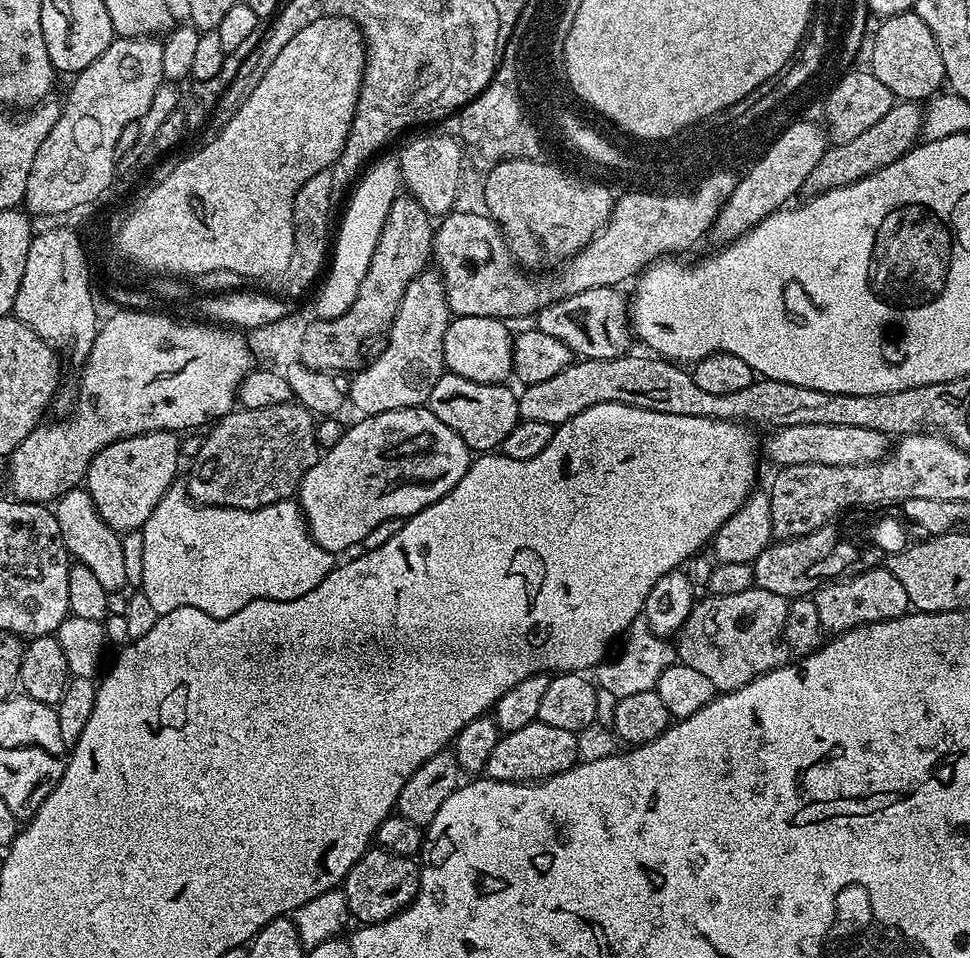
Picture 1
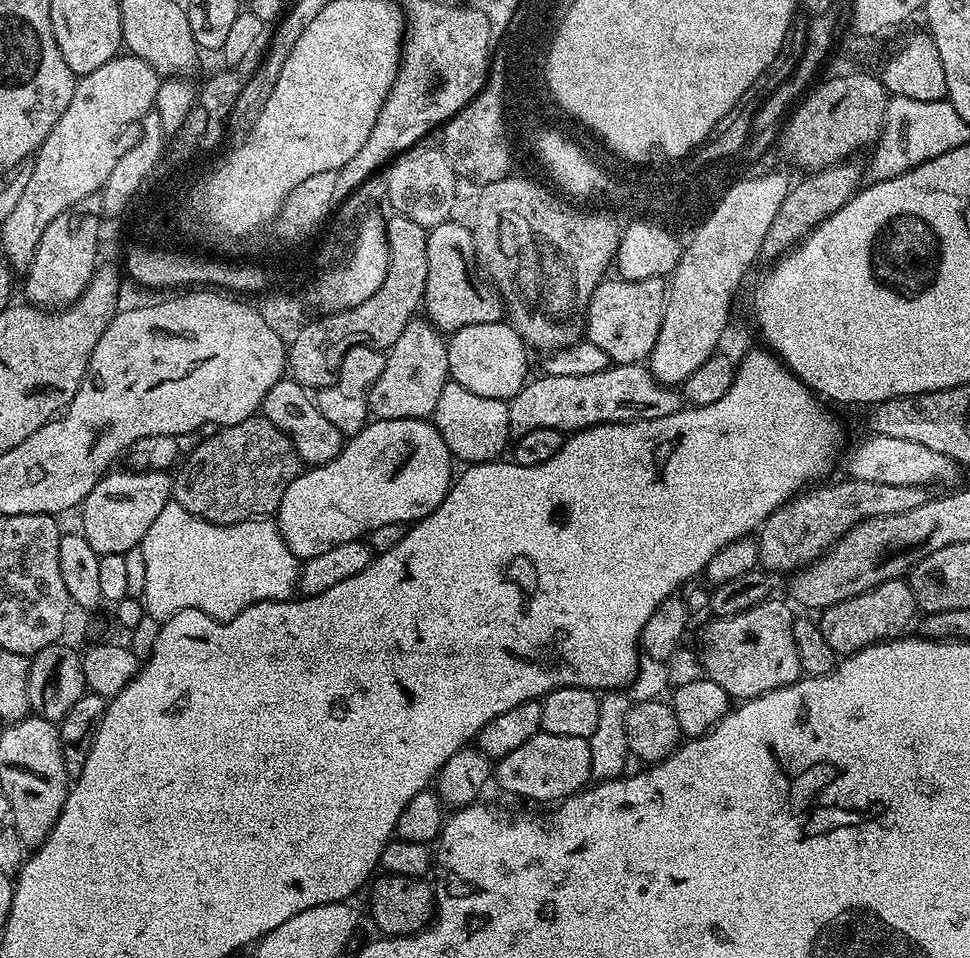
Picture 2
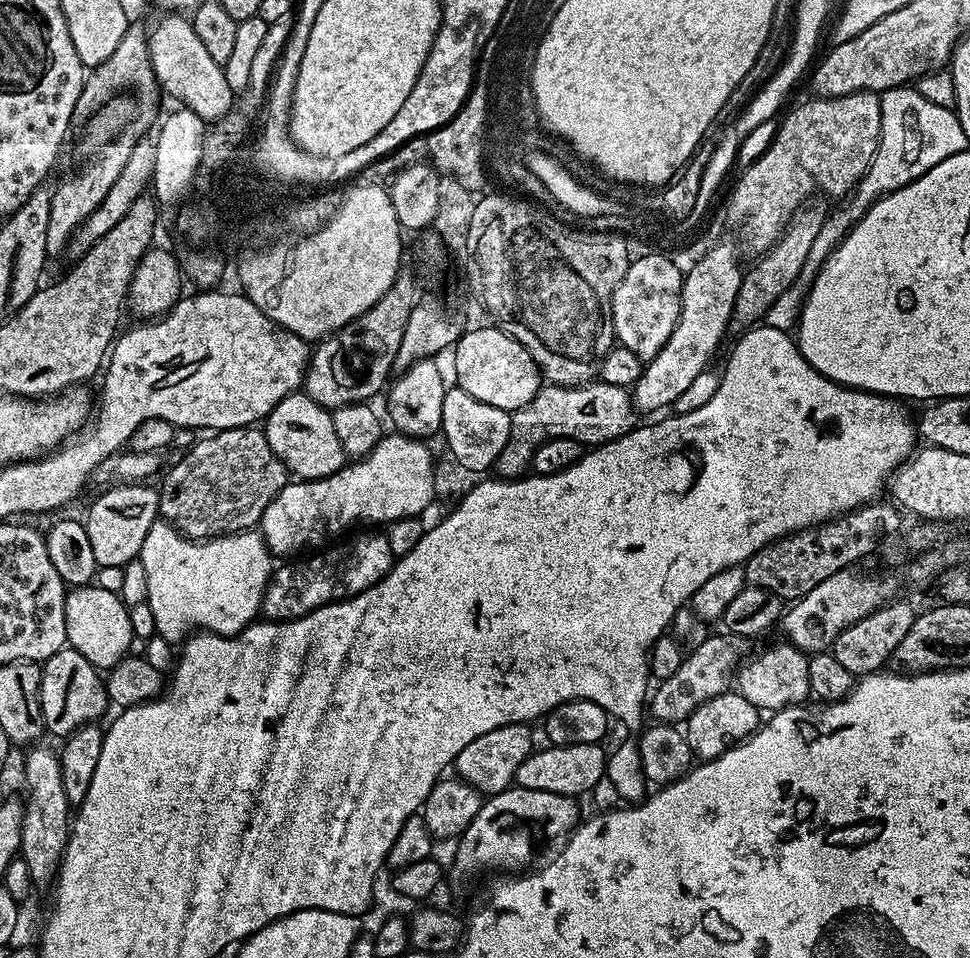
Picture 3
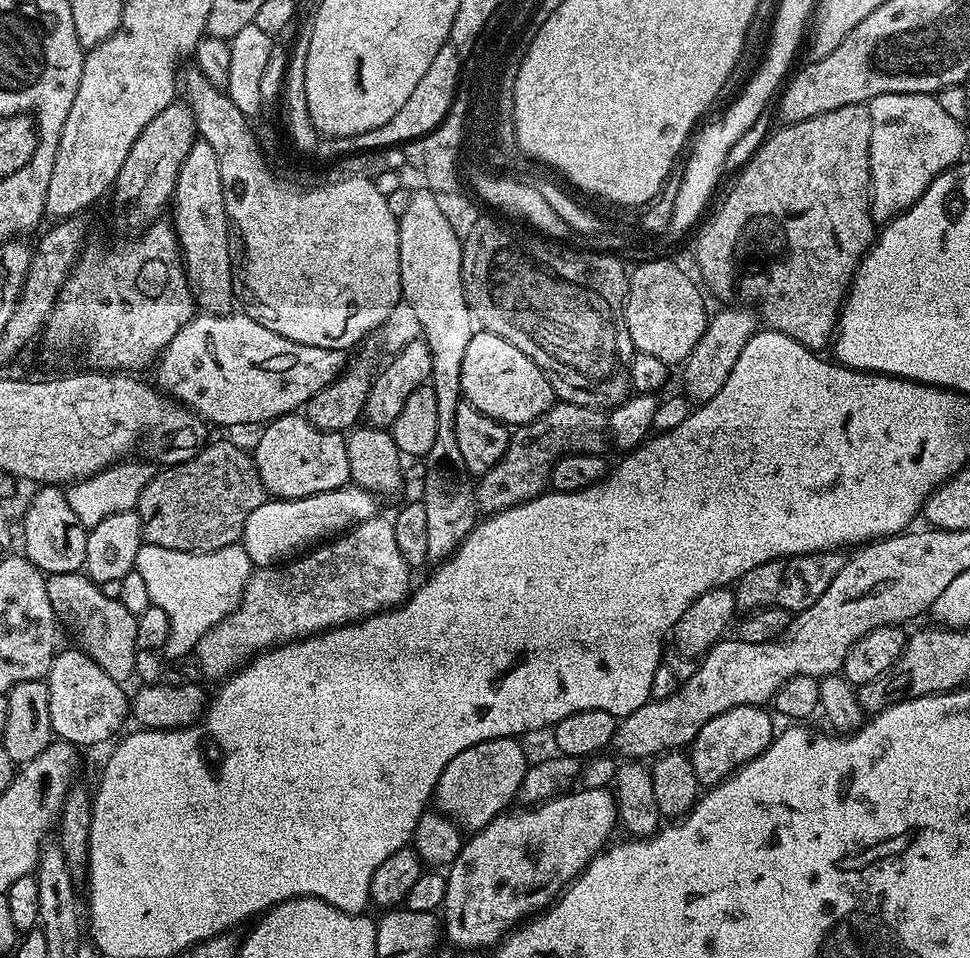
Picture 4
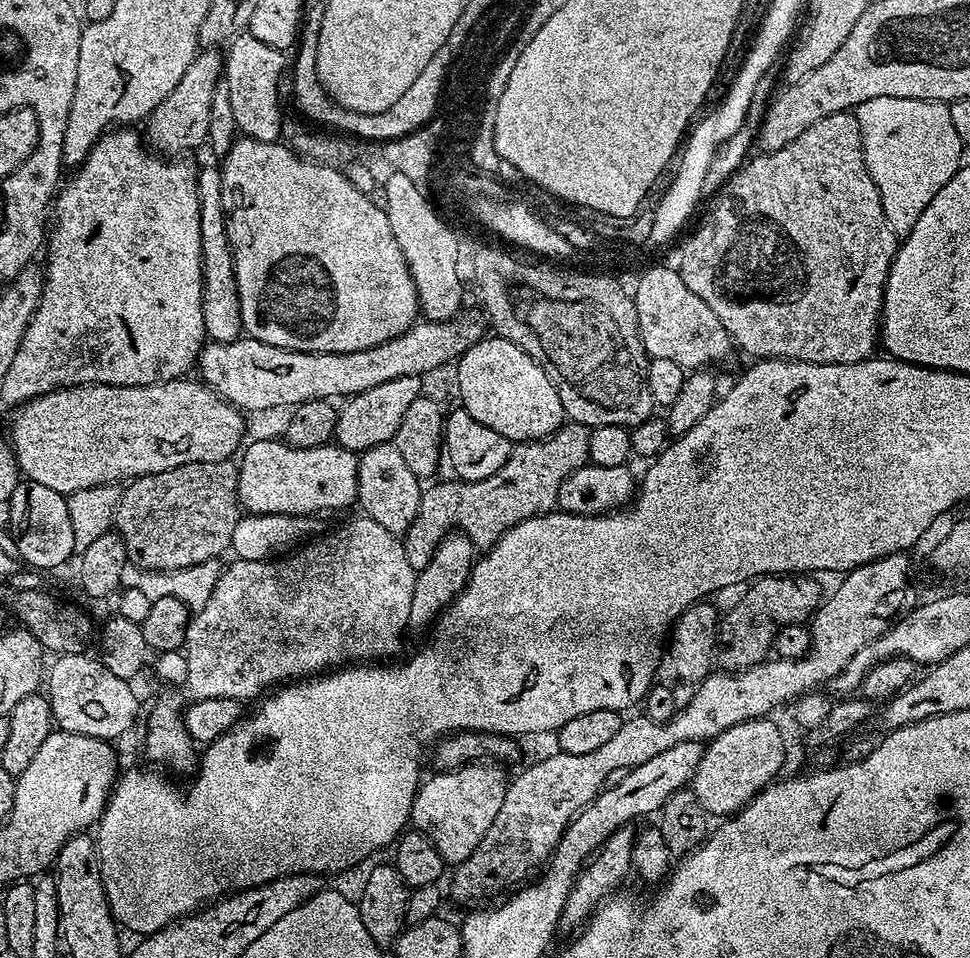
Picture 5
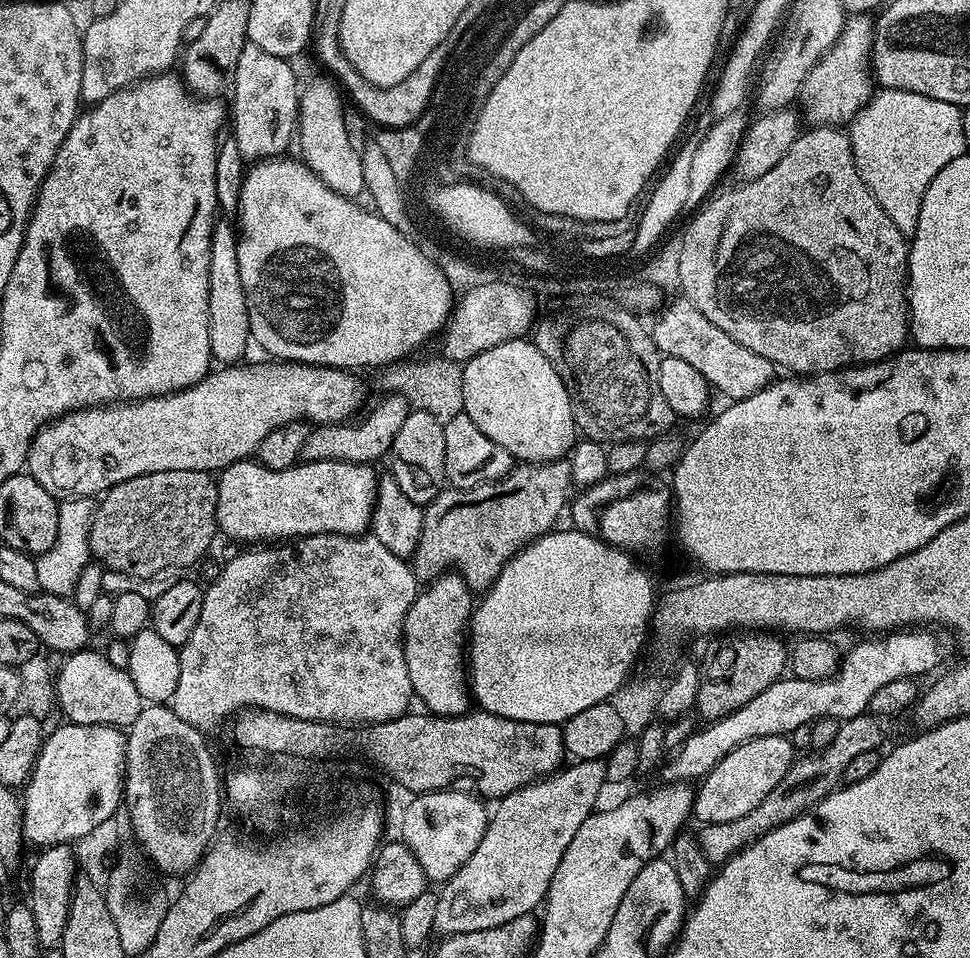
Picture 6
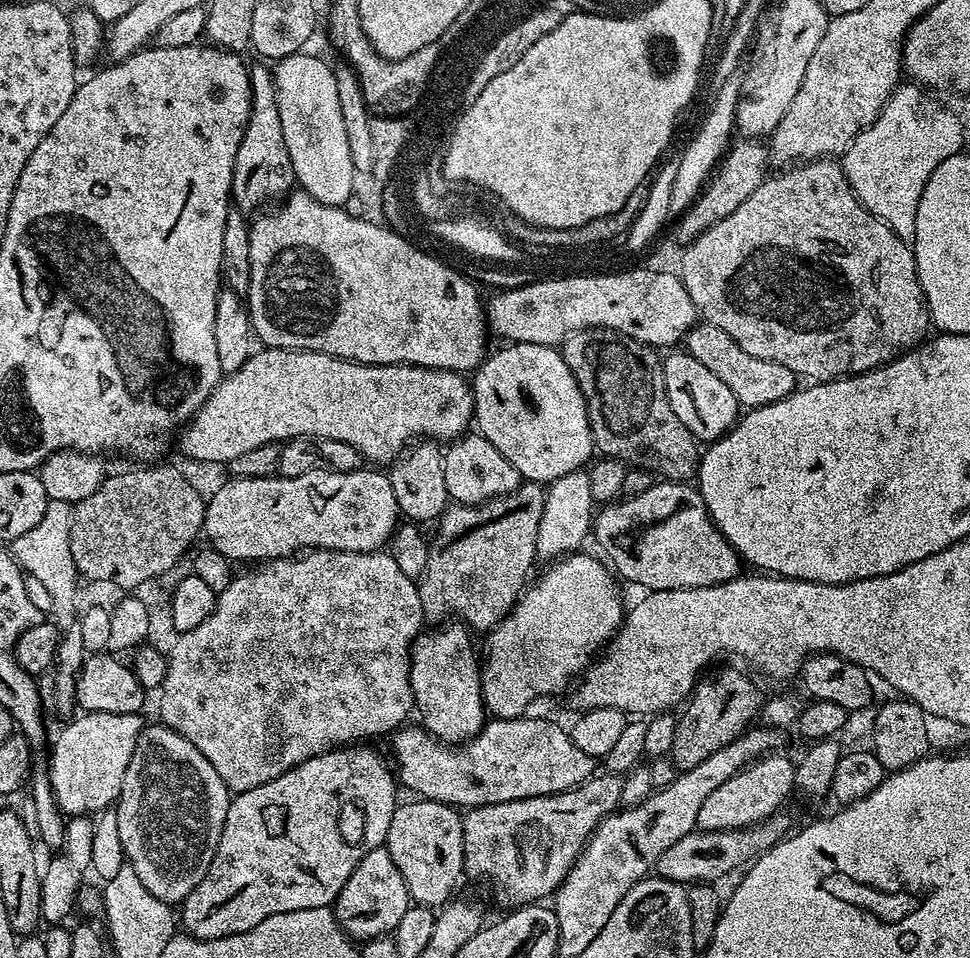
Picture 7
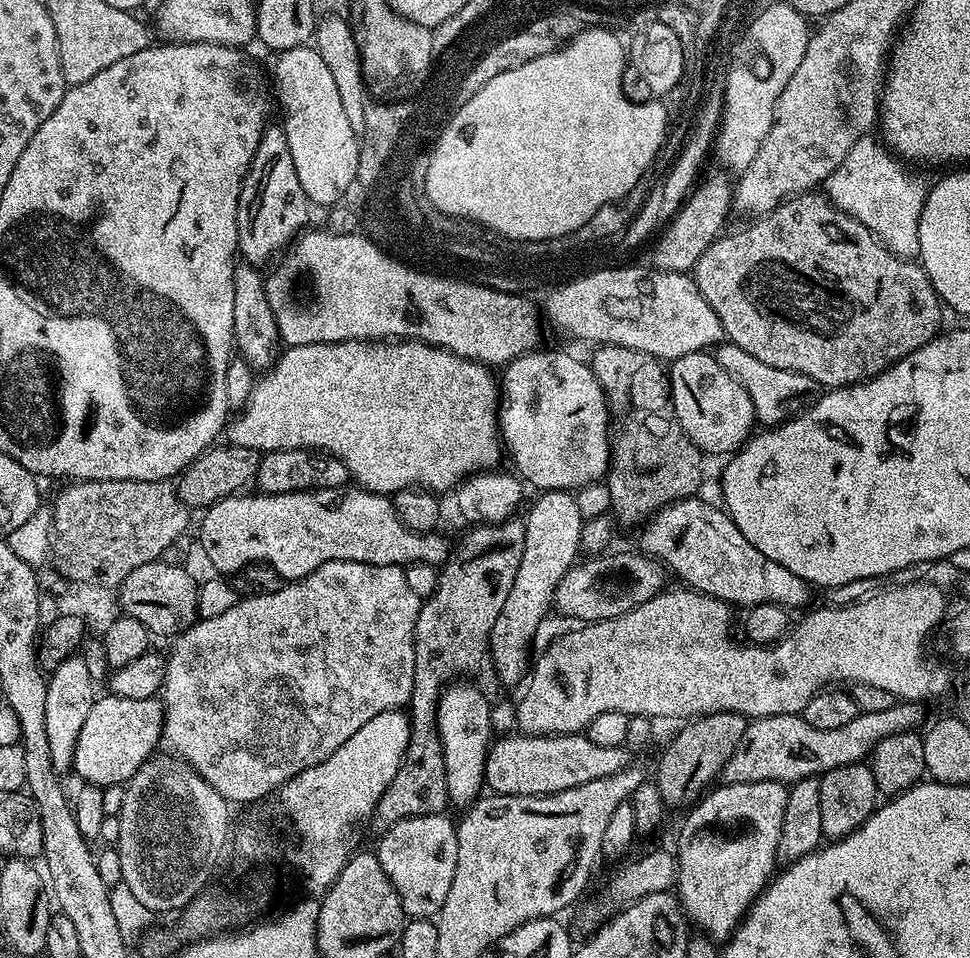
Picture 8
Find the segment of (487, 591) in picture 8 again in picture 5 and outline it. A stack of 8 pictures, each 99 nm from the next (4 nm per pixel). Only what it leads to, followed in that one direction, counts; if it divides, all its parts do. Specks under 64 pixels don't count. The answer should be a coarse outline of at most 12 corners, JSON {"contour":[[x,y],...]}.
{"contour":[[565,422],[513,447],[490,478],[425,487],[402,537],[410,566],[447,532],[478,550],[556,508],[589,463]]}

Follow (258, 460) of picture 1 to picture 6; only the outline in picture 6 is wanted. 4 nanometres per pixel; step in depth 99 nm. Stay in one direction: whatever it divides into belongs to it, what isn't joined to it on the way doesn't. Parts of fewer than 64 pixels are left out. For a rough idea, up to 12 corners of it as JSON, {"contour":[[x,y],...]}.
{"contour":[[162,470],[96,504],[92,556],[148,582],[218,536],[213,473]]}

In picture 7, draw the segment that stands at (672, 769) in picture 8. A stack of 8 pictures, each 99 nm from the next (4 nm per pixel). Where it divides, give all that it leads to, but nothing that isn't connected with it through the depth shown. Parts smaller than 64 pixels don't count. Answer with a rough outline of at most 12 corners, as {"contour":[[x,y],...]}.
{"contour":[[724,668],[692,689],[676,721],[677,769],[706,762],[761,715],[747,671]]}

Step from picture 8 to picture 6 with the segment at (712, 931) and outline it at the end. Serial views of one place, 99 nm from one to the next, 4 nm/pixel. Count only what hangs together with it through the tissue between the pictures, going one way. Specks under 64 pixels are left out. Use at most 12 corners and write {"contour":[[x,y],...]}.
{"contour":[[788,736],[742,742],[699,781],[701,825],[742,818],[782,782]]}

